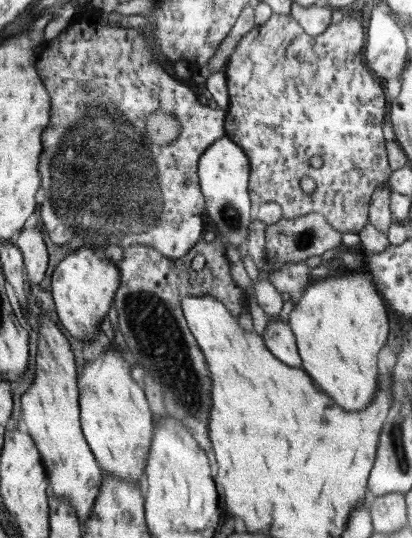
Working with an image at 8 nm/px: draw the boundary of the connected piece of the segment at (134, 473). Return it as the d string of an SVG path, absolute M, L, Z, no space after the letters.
M102 351L96 359L84 364L82 373L77 377L80 421L86 441L104 473L145 485L144 473L155 424L144 391L130 376L130 365L118 351Z

